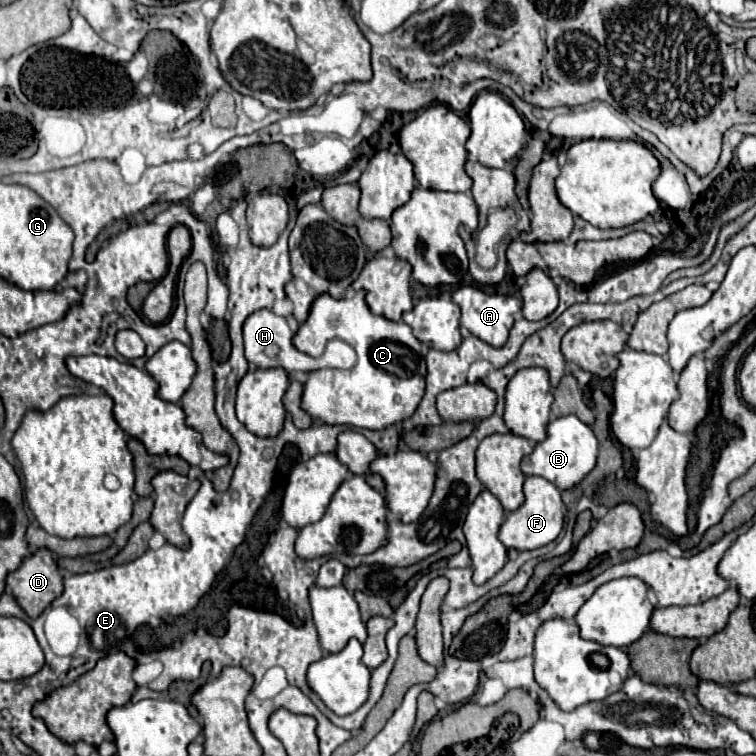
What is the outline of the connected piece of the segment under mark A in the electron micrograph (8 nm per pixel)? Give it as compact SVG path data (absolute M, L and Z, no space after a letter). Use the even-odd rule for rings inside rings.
M460 286L454 294L452 300L460 306L462 310L462 318L460 318L460 326L464 326L466 330L470 330L470 334L474 334L476 338L480 338L482 342L500 348L506 344L510 328L514 324L514 314L520 312L522 302L514 296L488 296L482 290L474 288L474 286Z

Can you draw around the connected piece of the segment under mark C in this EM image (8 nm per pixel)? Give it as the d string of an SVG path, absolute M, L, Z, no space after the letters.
M364 290L342 300L322 294L314 300L308 320L294 334L294 346L318 358L326 342L334 338L350 344L358 354L358 362L350 370L320 368L310 372L304 384L302 410L328 426L346 424L368 430L384 430L408 420L426 392L426 360L410 326L372 314L364 302Z

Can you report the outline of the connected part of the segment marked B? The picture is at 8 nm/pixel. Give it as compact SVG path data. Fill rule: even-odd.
M574 414L554 418L548 424L548 436L546 440L538 442L534 452L524 456L522 460L522 472L526 476L542 476L550 480L558 490L570 490L582 482L582 478L596 466L598 456L598 440L594 432L580 422Z

